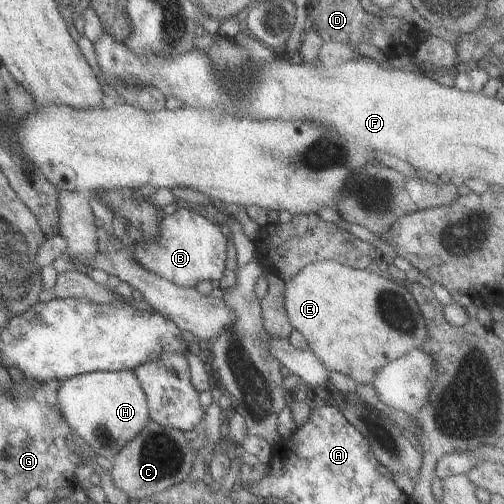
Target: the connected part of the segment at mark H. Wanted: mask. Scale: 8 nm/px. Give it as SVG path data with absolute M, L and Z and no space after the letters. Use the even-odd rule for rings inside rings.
M132 370L96 371L67 378L56 392L56 404L72 432L92 448L95 456L110 460L150 420L146 394Z

